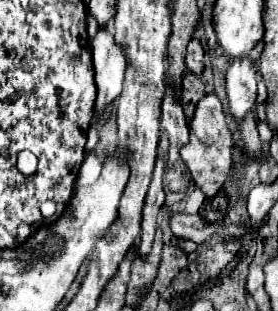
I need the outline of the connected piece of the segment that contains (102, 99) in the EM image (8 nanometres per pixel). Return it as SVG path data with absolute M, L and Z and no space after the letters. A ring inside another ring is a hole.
M99 27L93 41L93 69L95 69L95 85L97 85L97 113L95 119L103 117L103 107L109 105L115 97L119 97L123 89L127 61L121 47L113 39L113 31L109 27Z

